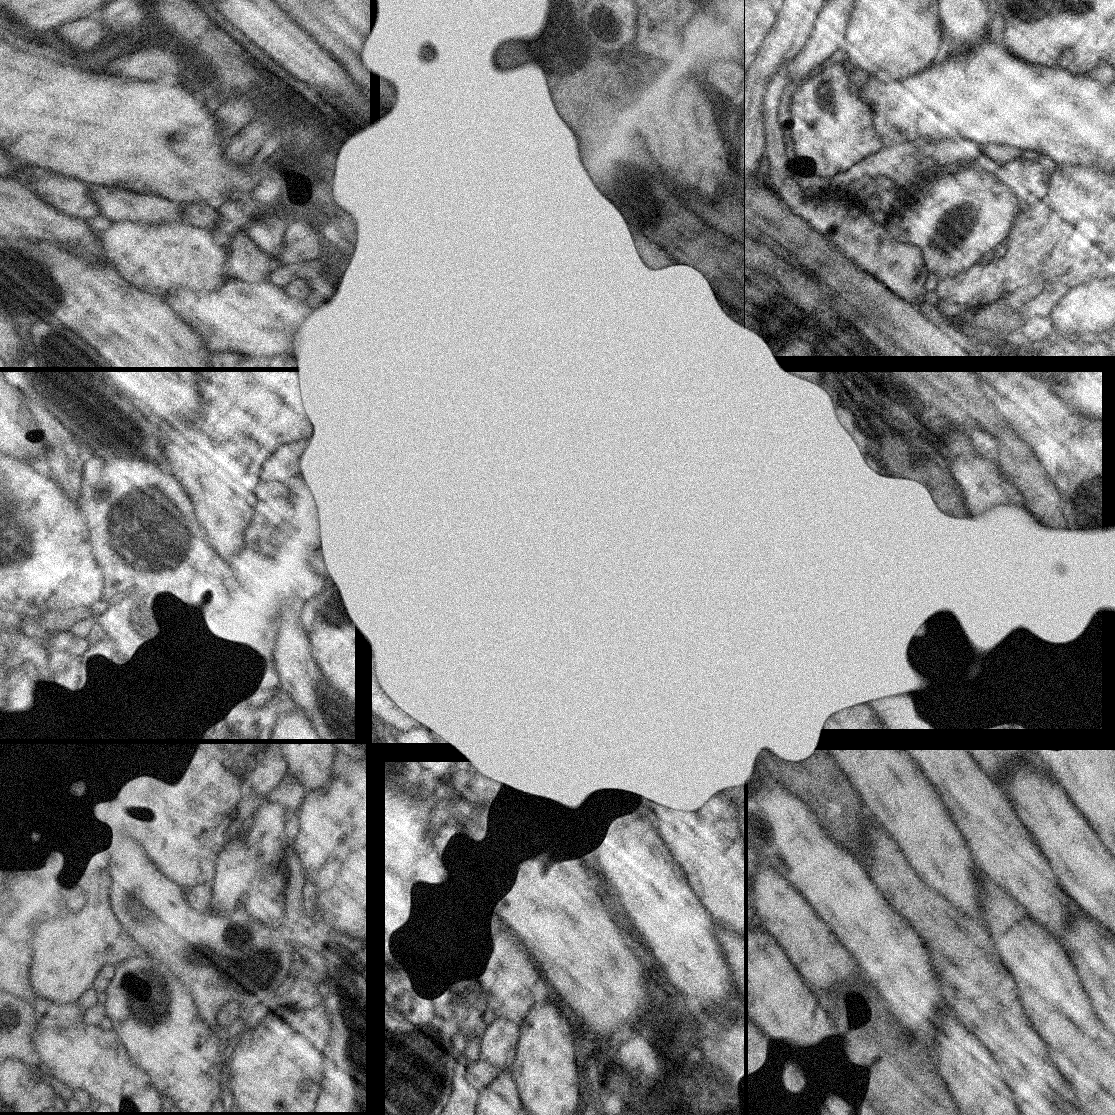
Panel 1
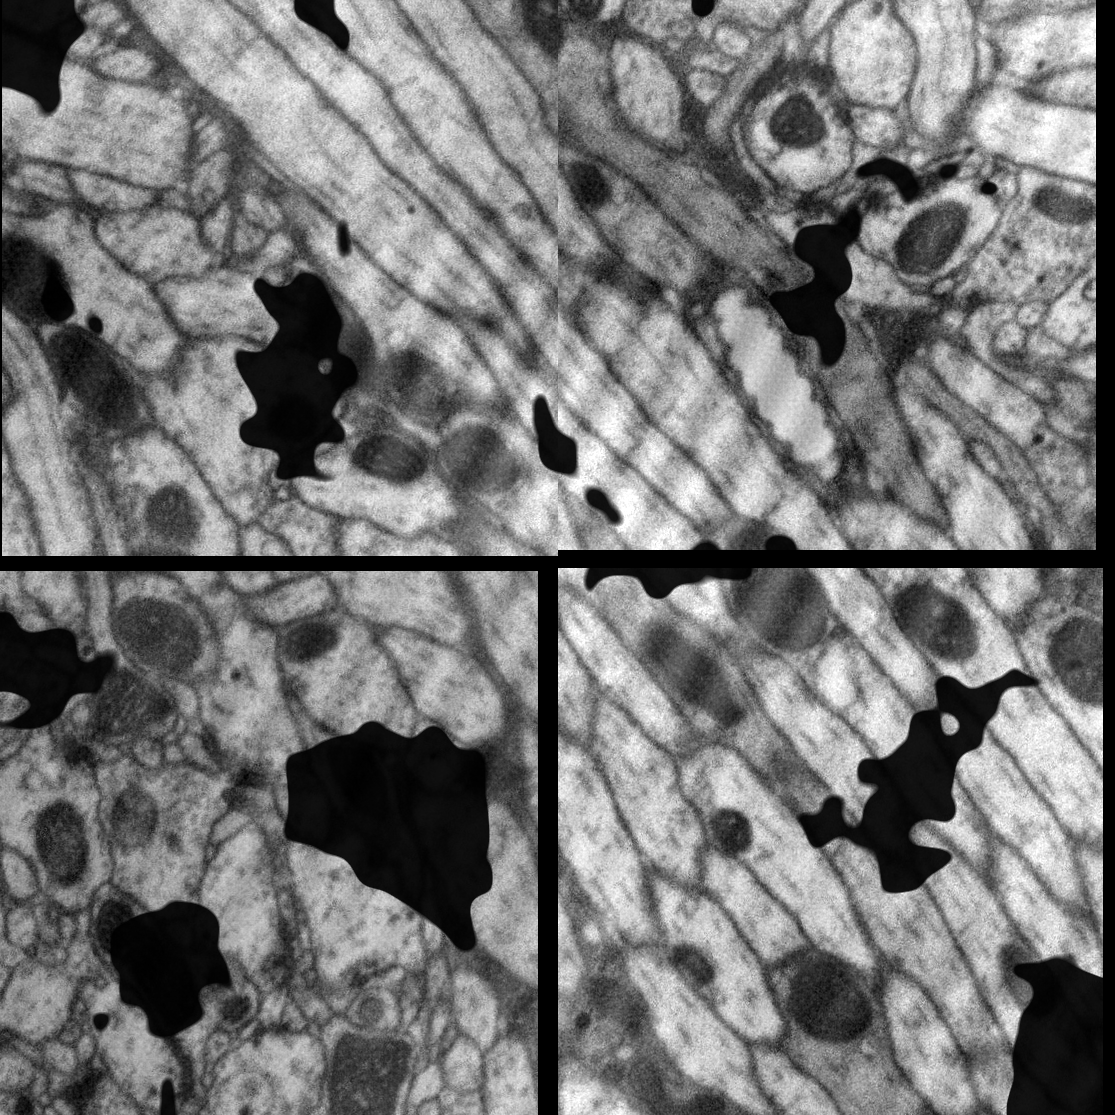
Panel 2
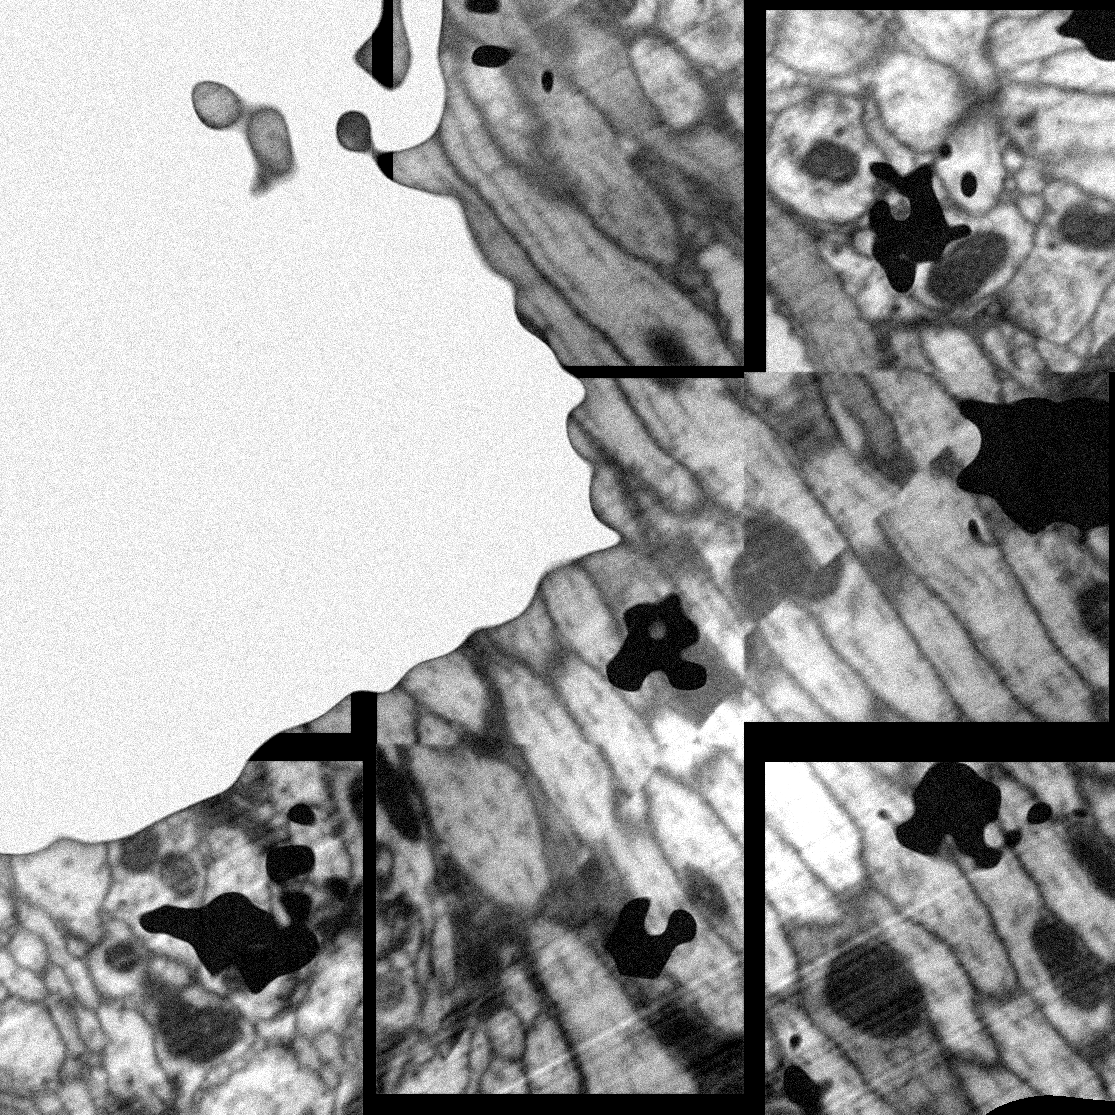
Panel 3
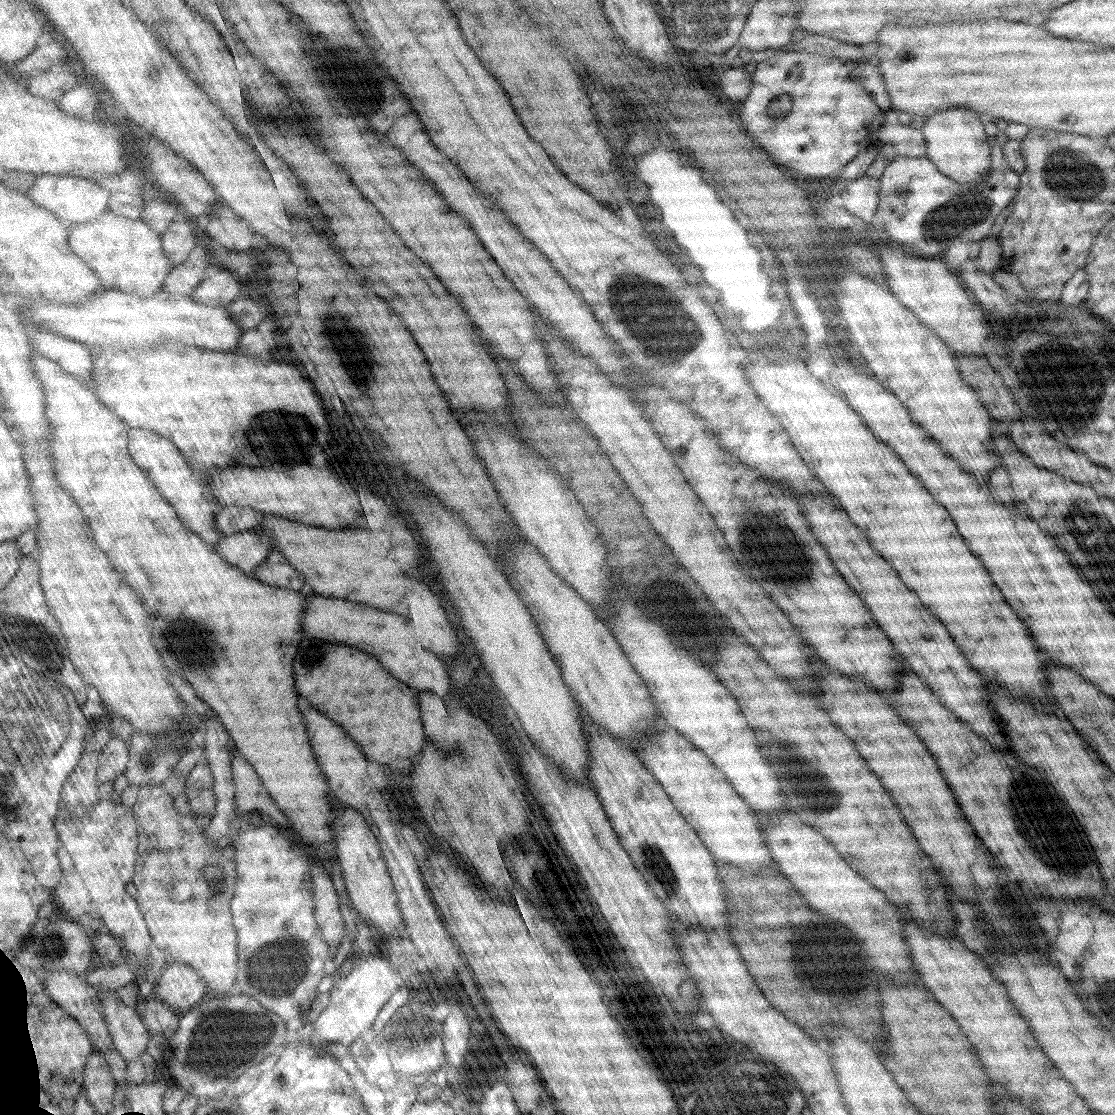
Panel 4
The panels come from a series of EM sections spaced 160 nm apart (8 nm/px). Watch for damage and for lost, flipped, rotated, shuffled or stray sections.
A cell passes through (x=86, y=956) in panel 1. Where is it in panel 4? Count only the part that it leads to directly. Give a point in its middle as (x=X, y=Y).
(x=39, y=1036)

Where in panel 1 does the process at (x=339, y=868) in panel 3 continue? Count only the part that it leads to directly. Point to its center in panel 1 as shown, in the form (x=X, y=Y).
(x=308, y=751)

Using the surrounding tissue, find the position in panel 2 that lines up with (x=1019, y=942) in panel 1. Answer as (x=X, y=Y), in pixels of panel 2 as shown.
(x=995, y=954)

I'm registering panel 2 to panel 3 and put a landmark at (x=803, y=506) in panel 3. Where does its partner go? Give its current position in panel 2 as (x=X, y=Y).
(x=802, y=505)

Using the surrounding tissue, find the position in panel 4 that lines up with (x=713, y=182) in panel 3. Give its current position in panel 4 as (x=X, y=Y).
(x=697, y=152)

